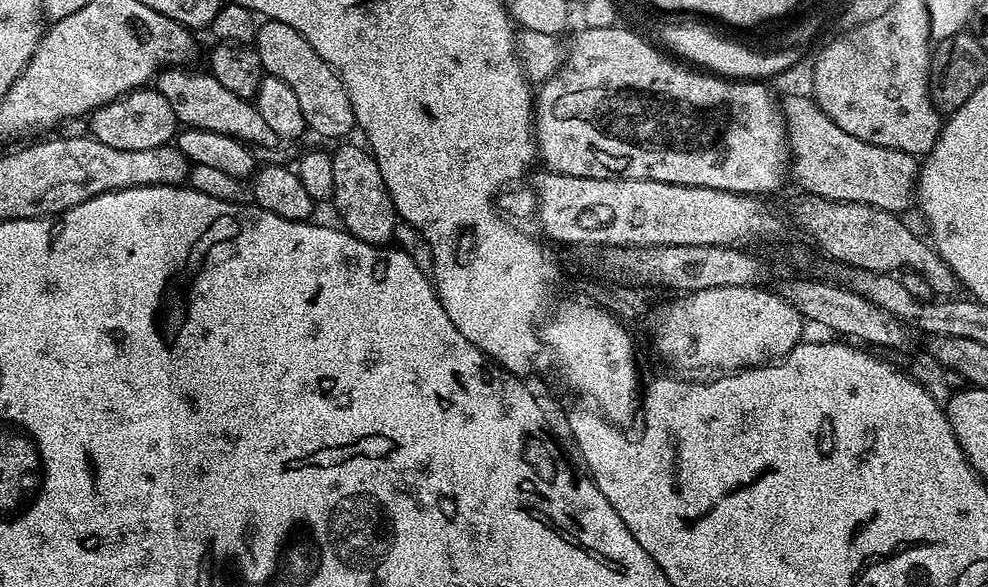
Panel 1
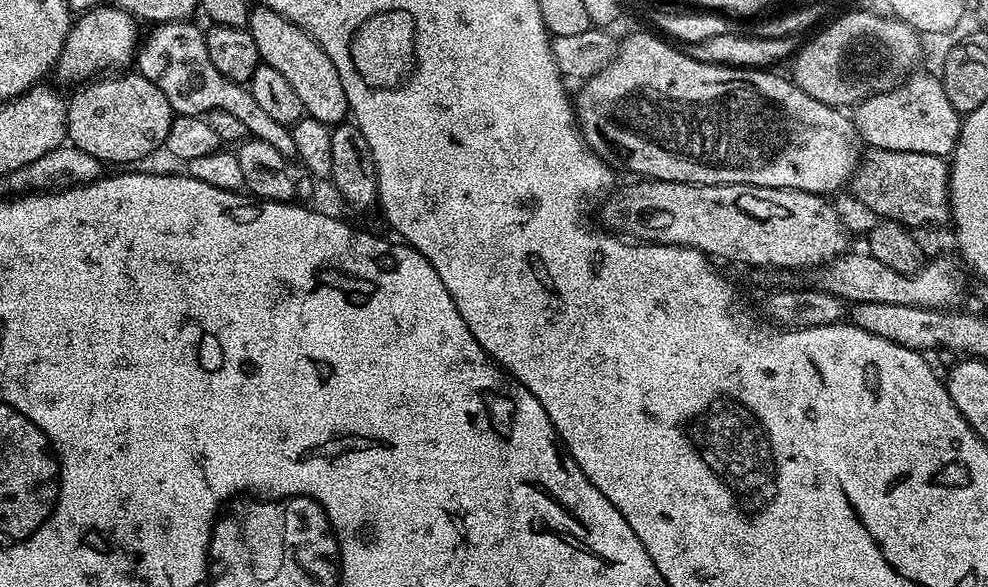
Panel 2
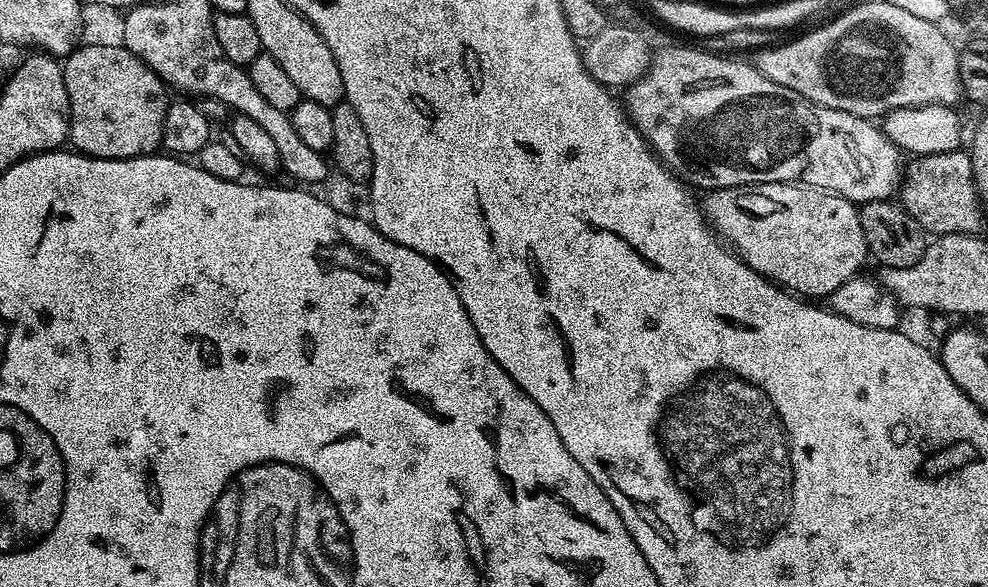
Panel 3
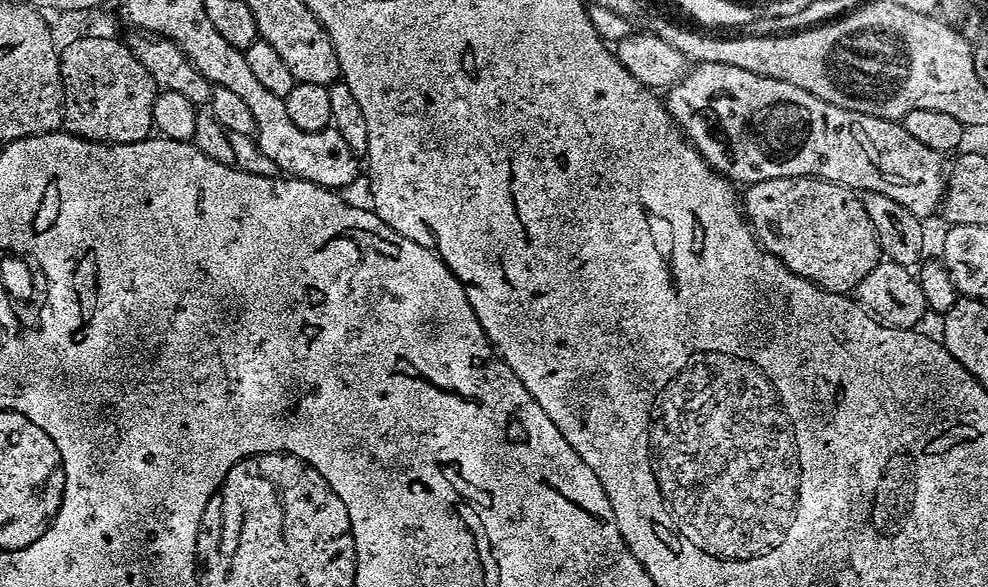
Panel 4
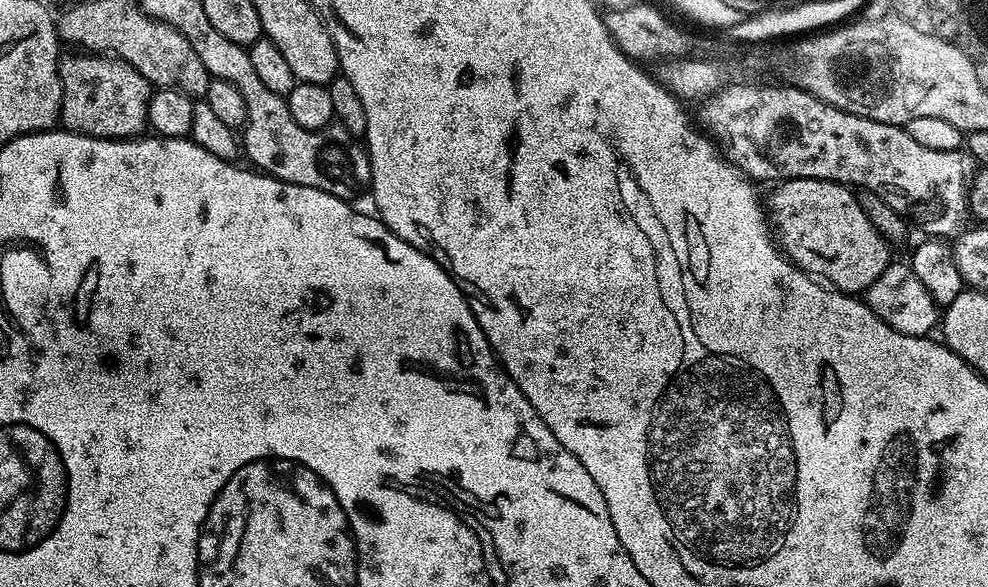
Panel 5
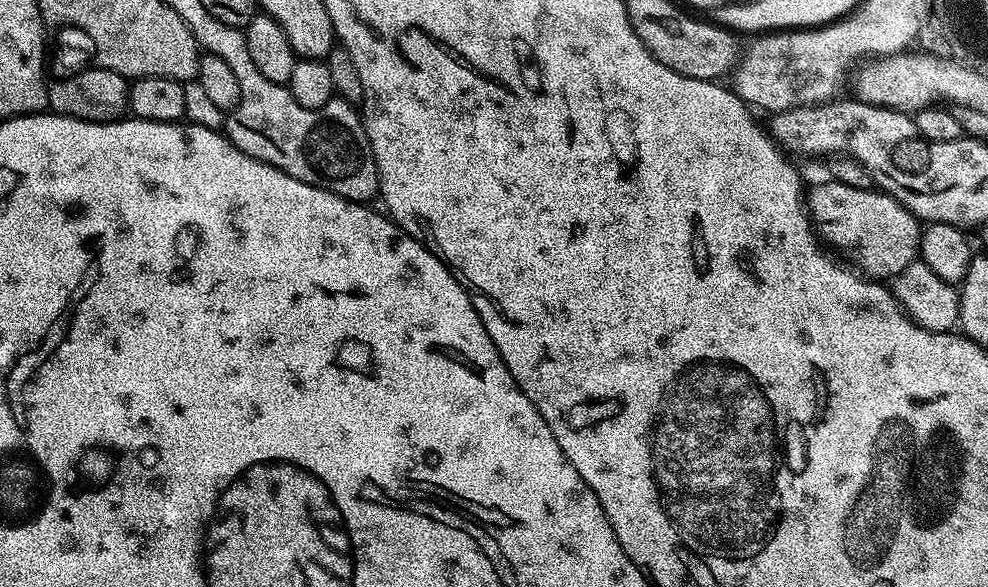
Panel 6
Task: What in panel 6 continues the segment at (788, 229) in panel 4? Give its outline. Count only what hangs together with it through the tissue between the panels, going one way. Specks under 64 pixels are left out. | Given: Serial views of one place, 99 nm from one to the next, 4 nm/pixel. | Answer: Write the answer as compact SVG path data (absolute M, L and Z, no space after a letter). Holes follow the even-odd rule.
M833 178L826 180L825 184L814 185L812 193L807 193L806 208L819 239L829 249L830 247L837 248L845 256L843 259L849 265L855 266L865 277L877 282L891 281L902 270L906 270L906 266L910 266L913 260L917 259L920 251L922 224L916 219L914 213L903 208L894 197L886 192L873 190L871 187L855 189L854 186L844 185Z

